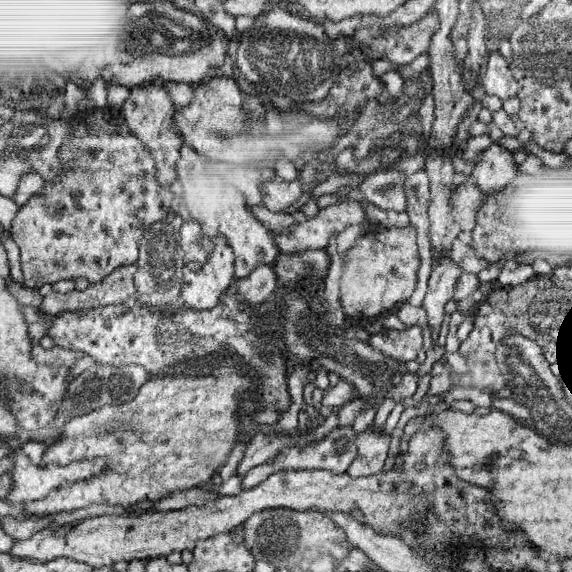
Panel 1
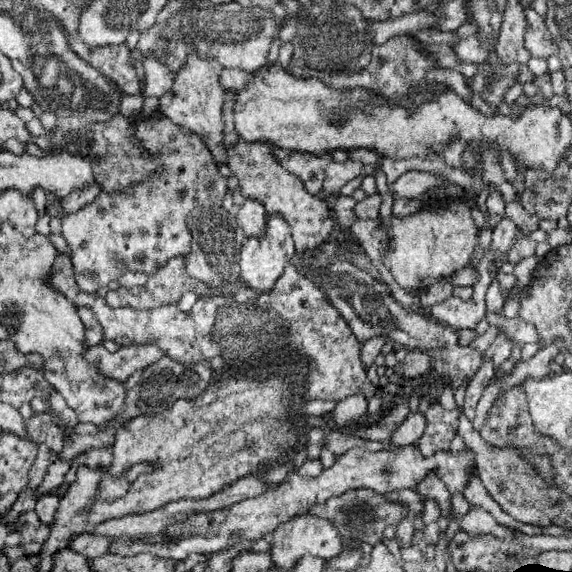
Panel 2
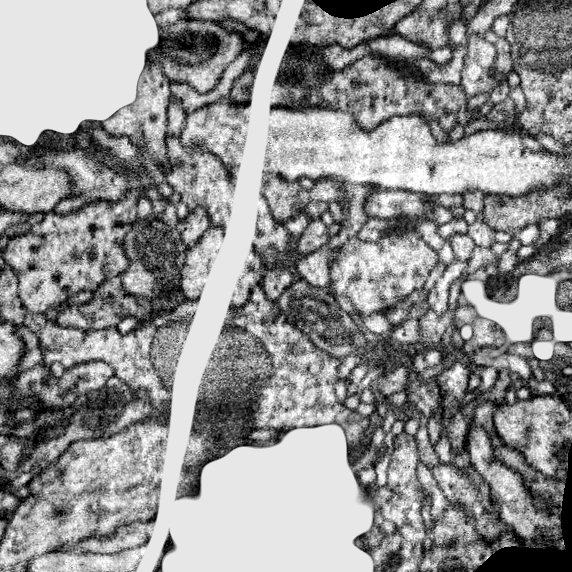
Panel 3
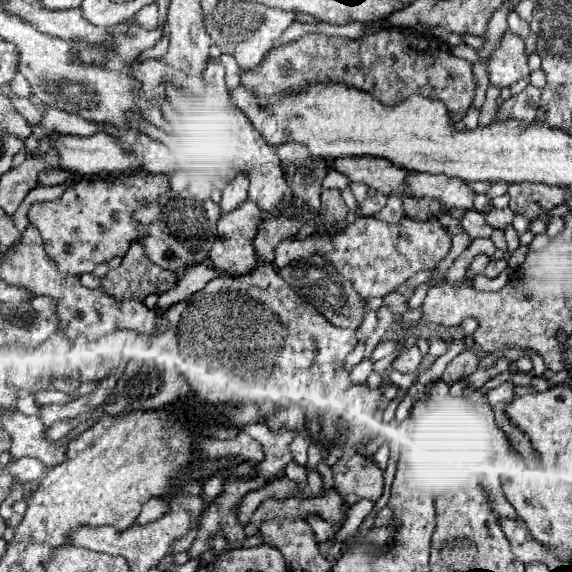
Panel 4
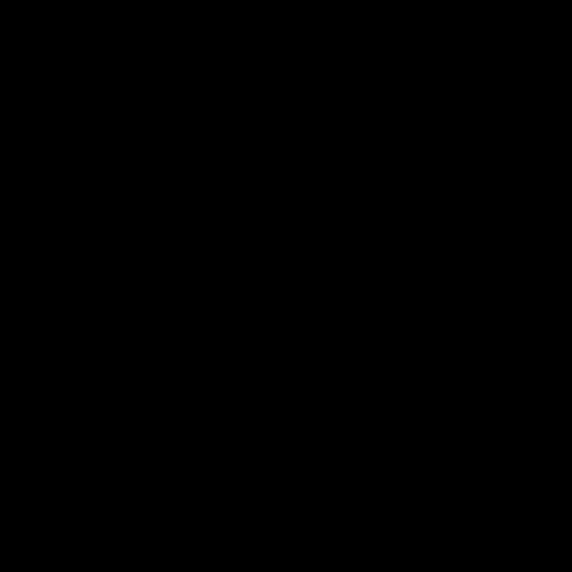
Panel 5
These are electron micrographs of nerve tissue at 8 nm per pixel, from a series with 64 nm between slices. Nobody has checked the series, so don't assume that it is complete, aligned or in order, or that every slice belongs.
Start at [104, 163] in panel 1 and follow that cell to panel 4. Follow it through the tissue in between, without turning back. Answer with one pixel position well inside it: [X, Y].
[93, 222]

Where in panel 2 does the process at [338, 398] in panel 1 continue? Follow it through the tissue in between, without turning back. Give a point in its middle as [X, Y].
[415, 365]

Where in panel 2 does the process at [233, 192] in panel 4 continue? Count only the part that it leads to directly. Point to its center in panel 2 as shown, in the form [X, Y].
[250, 220]

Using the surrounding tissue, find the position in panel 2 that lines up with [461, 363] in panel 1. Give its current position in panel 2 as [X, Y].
[527, 327]

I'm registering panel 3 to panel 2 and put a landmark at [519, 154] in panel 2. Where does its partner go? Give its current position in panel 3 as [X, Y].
[480, 177]

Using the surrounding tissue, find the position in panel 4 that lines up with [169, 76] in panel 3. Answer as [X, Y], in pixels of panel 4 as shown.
[211, 51]

